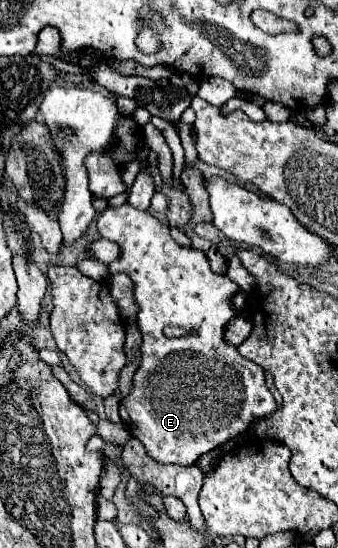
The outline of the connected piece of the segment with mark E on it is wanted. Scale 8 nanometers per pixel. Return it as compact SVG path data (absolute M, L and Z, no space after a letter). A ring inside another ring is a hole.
M124 203L116 209L106 209L98 217L98 231L104 239L112 239L122 247L122 253L116 261L112 261L110 273L128 273L134 281L134 297L140 307L138 325L142 331L142 363L134 375L132 391L126 399L120 401L120 417L126 423L128 431L144 445L146 453L160 463L174 465L196 465L198 457L224 445L228 439L234 439L242 431L246 431L256 419L270 415L276 411L276 401L266 387L266 375L260 365L244 359L236 347L224 341L224 331L230 319L238 315L232 305L232 297L240 291L240 287L228 279L226 275L218 275L210 271L210 263L200 249L180 247L164 221L156 219L146 211L138 211L132 205ZM166 325L186 327L190 333L186 337L168 339L162 329ZM166 387L166 397L156 395L156 389Z

